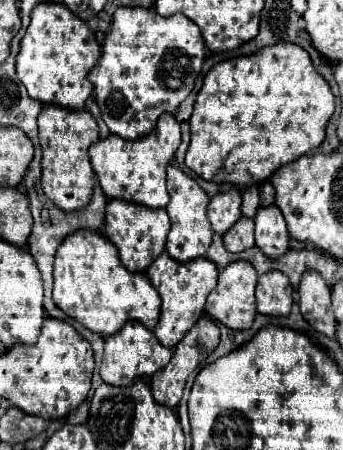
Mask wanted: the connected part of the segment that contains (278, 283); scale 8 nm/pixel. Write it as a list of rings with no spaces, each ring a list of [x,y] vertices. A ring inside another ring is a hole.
[[[271,271],[259,277],[257,283],[257,311],[261,315],[287,317],[293,305],[293,289],[285,273]]]

